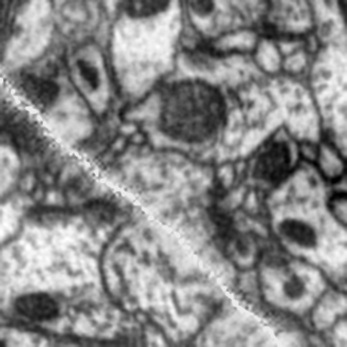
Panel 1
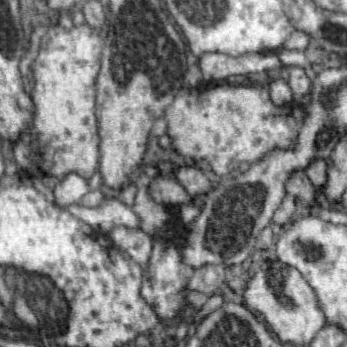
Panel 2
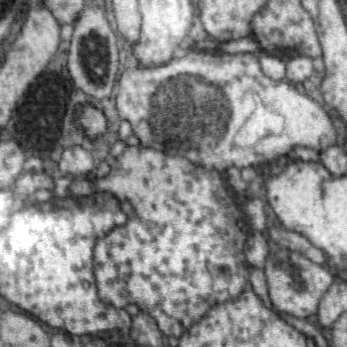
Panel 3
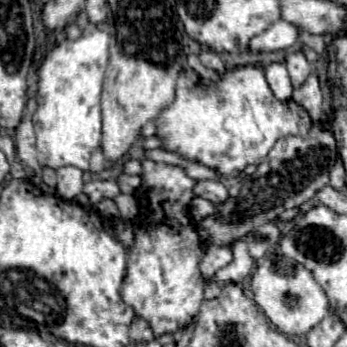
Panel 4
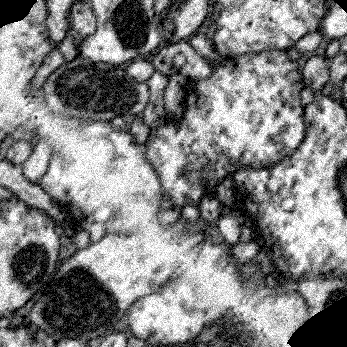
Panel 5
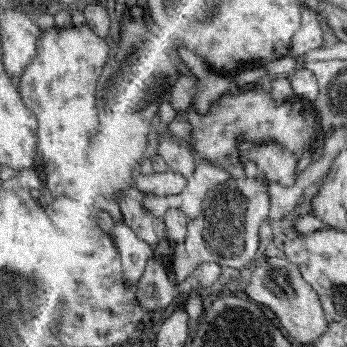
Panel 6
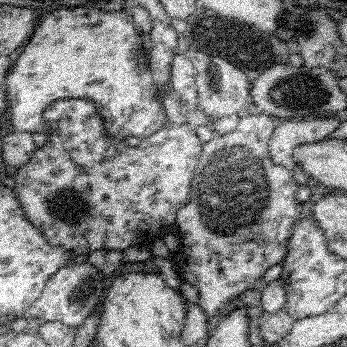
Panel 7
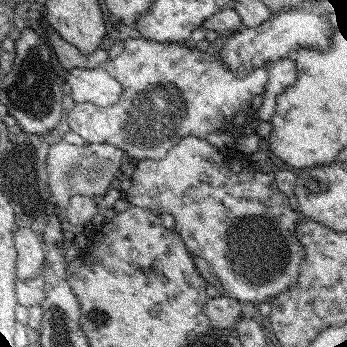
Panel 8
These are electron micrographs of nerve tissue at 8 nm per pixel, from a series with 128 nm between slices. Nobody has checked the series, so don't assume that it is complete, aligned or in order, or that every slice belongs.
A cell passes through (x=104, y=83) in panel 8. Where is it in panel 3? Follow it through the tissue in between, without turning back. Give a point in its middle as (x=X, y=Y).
(x=125, y=4)

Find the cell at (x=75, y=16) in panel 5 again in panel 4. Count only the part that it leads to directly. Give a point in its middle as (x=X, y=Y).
(x=337, y=202)

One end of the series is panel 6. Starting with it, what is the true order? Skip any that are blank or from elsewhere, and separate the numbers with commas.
6, 2, 4, 5, 1, 3, 7, 8

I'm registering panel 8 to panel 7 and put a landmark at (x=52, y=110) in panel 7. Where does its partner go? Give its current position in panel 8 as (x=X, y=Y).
(x=179, y=305)

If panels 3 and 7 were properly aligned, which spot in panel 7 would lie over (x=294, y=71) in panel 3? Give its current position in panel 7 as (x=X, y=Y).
(x=272, y=294)

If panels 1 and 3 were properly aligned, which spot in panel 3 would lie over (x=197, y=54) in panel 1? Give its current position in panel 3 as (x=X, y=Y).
(x=202, y=60)

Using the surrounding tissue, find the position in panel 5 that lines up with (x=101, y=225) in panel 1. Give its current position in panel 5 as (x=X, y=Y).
(x=251, y=195)

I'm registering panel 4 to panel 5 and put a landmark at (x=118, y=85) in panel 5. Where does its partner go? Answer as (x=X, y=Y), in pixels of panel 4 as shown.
(x=281, y=192)

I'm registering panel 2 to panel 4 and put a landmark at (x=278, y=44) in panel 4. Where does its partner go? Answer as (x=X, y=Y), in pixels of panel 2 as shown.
(x=282, y=50)

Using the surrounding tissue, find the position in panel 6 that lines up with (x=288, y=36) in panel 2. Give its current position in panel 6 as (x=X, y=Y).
(x=290, y=31)

